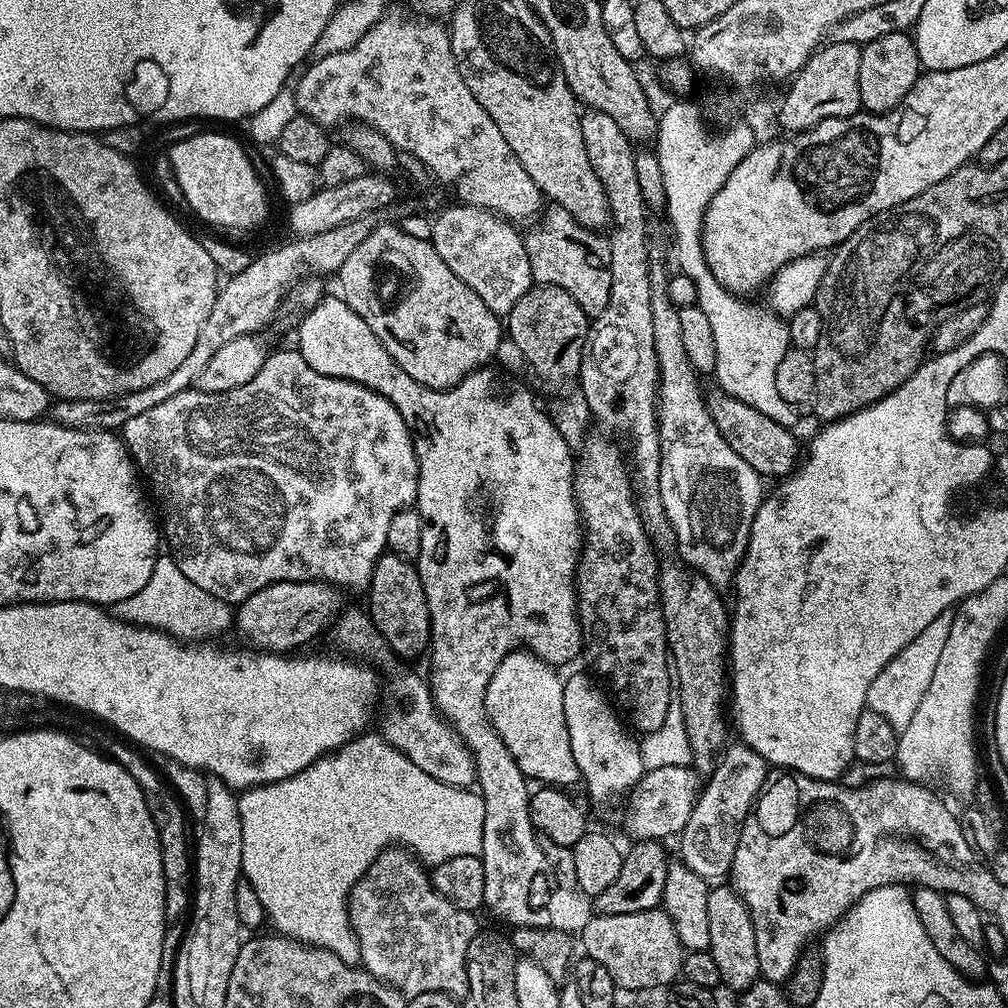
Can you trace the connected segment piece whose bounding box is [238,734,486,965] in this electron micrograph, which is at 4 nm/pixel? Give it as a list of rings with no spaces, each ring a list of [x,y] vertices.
[[[361,734],[352,740],[348,744],[344,744],[341,748],[337,748],[335,752],[320,757],[319,760],[315,760],[311,766],[306,770],[302,770],[298,774],[294,774],[290,778],[285,780],[279,780],[273,784],[263,784],[261,788],[249,788],[241,791],[238,796],[238,814],[242,814],[242,876],[243,879],[248,880],[250,886],[254,888],[256,894],[258,894],[259,901],[262,902],[262,906],[265,908],[265,914],[267,921],[273,924],[275,931],[281,936],[288,936],[291,940],[301,940],[304,944],[312,944],[316,948],[322,950],[330,950],[330,954],[338,954],[338,958],[342,958],[342,962],[347,964],[360,964],[360,947],[358,946],[358,938],[352,933],[352,923],[348,921],[348,895],[351,894],[352,888],[357,882],[361,880],[366,874],[366,870],[373,862],[380,857],[381,852],[385,848],[391,848],[393,846],[403,846],[411,850],[416,859],[423,862],[428,866],[435,866],[446,862],[450,858],[462,858],[463,856],[479,856],[482,850],[482,830],[484,829],[484,823],[486,822],[486,810],[484,809],[484,798],[480,795],[479,791],[469,790],[467,788],[455,788],[454,786],[446,786],[442,782],[438,782],[438,778],[430,778],[430,774],[426,774],[426,770],[421,770],[420,767],[414,766],[414,762],[410,762],[410,758],[406,758],[406,754],[402,754],[394,746],[390,746],[387,740],[381,738],[379,735],[368,736],[369,734]]]

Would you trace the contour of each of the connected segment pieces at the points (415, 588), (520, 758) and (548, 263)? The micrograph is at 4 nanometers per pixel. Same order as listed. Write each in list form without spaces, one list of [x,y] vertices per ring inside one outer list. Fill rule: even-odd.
[[[385,551],[372,571],[372,584],[366,589],[366,611],[382,638],[392,647],[397,657],[412,662],[415,656],[429,651],[432,643],[432,615],[420,581],[419,567],[413,561]]]
[[[512,652],[494,670],[482,701],[482,712],[492,723],[507,755],[529,781],[544,786],[569,786],[581,779],[570,750],[570,730],[562,706],[564,680],[557,669],[533,652]],[[540,780],[540,781],[536,781]]]
[[[548,206],[543,209],[542,215],[531,225],[529,232],[523,233],[526,246],[526,258],[530,258],[532,279],[536,284],[558,286],[582,306],[589,318],[595,318],[606,310],[606,302],[610,298],[610,240],[607,235],[591,228],[584,228],[564,208]]]

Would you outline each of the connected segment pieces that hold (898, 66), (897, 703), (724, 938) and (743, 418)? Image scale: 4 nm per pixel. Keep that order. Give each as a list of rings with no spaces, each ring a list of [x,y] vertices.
[[[908,32],[882,34],[874,42],[860,49],[858,66],[858,90],[860,107],[866,112],[889,112],[894,110],[910,94],[914,82],[922,75],[922,65],[918,58],[916,41]]]
[[[951,611],[938,614],[938,618],[934,618],[934,622],[930,622],[930,626],[926,626],[926,630],[922,630],[922,634],[918,634],[918,638],[914,638],[914,642],[910,642],[910,646],[903,648],[884,667],[882,674],[878,674],[878,678],[874,678],[874,682],[870,682],[870,690],[866,694],[867,711],[882,714],[882,718],[886,718],[886,722],[890,722],[890,726],[896,733],[900,733],[906,726],[910,726],[914,713],[918,710],[918,705],[921,704],[922,698],[926,698],[930,678],[934,678],[938,658],[946,646],[947,636],[950,634],[952,617]]]
[[[731,886],[713,887],[706,898],[706,910],[710,925],[710,946],[708,953],[718,966],[720,983],[726,989],[733,988],[736,994],[761,979],[758,966],[758,945],[754,942],[754,922],[740,893]]]
[[[713,390],[712,393],[709,391],[706,403],[710,418],[714,418],[714,426],[718,426],[722,438],[730,442],[730,446],[745,462],[754,466],[757,474],[762,478],[783,478],[792,475],[802,456],[802,444],[796,441],[789,425],[774,422],[774,418],[762,414],[762,410],[754,410],[754,406],[746,406],[746,402],[738,402],[738,398],[719,390]]]

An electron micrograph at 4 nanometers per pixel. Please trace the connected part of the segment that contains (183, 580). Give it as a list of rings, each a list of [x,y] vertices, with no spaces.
[[[157,555],[154,562],[154,574],[150,574],[150,582],[138,590],[138,594],[130,594],[130,598],[118,601],[114,612],[119,619],[129,624],[142,624],[145,628],[157,628],[167,636],[181,642],[200,642],[205,638],[216,638],[219,632],[231,629],[234,624],[233,605],[212,597],[210,594],[190,582],[182,570],[178,570],[171,555]]]

